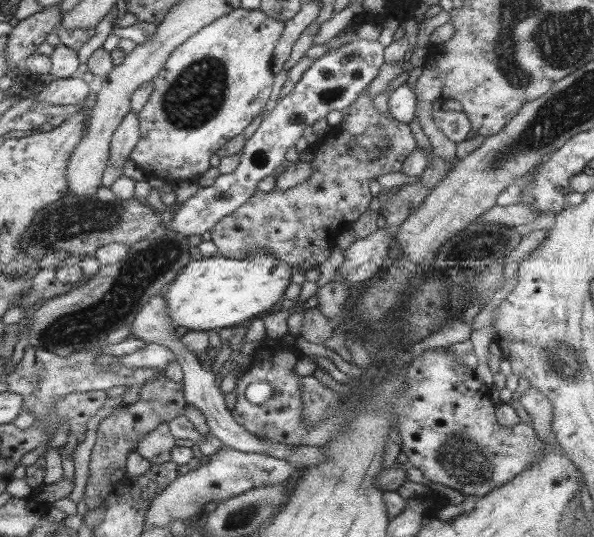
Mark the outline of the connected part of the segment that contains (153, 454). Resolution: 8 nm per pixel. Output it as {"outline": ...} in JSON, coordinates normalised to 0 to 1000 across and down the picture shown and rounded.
{"outline":[[[274,788],[264,797],[247,804],[229,829],[229,840],[239,847],[254,866],[271,866],[291,853],[295,812],[286,803],[286,793]]]}

